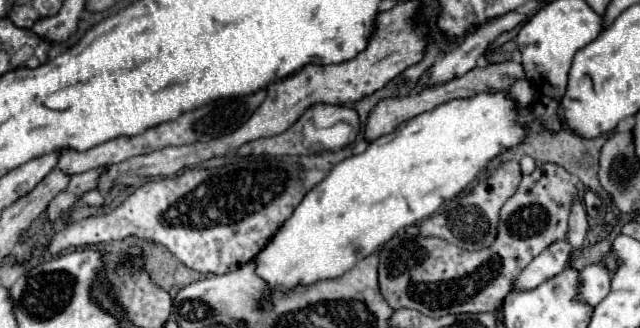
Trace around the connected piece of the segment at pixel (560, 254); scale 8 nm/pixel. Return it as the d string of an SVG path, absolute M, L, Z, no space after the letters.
M557 241L549 249L545 249L541 255L537 255L515 279L513 279L513 291L529 291L539 287L541 283L549 281L557 273L561 273L567 267L571 247L567 241Z

